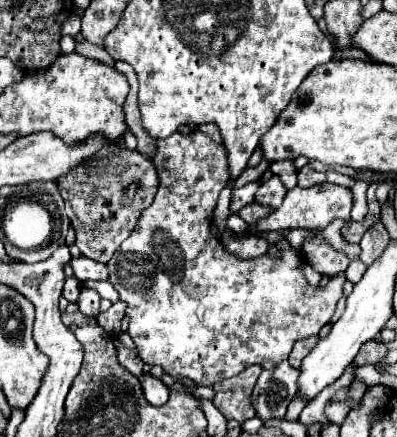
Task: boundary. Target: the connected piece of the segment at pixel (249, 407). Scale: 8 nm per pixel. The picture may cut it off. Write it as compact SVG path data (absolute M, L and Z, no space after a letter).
M253 365L253 367L247 367L237 377L214 385L213 403L227 419L247 421L255 417L255 407L251 403L251 391L261 371L263 371L261 365Z

